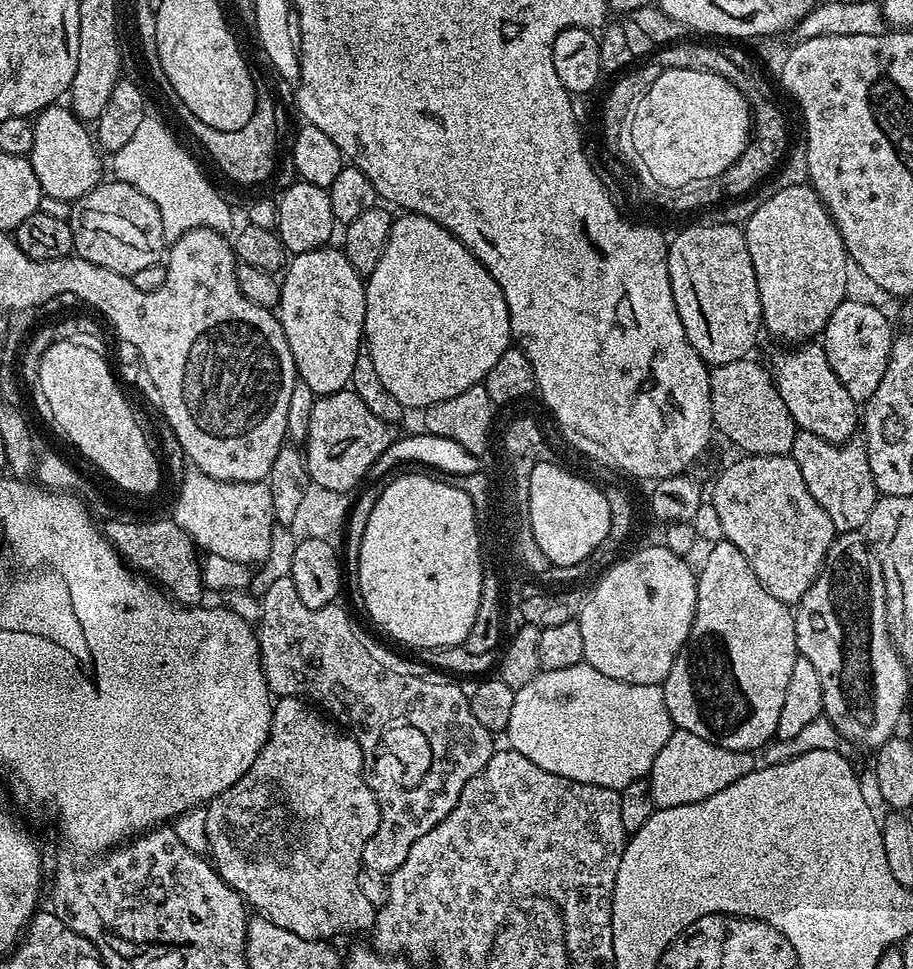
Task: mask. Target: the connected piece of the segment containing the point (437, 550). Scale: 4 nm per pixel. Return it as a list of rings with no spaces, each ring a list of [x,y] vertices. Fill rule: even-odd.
[[[397,475],[390,485],[386,485],[378,502],[371,511],[370,520],[362,536],[361,553],[358,554],[357,574],[360,593],[358,600],[364,603],[368,616],[384,632],[389,632],[396,640],[404,644],[413,644],[416,650],[421,648],[450,648],[463,645],[466,634],[470,634],[470,626],[474,626],[474,614],[478,614],[478,602],[484,576],[481,564],[480,530],[477,527],[475,506],[462,490],[447,485],[446,482],[435,481],[424,475]]]

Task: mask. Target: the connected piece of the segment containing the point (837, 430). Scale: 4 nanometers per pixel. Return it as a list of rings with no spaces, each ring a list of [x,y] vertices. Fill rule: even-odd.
[[[805,342],[783,350],[773,358],[770,371],[797,429],[818,434],[818,438],[831,444],[853,439],[858,432],[858,404],[831,369],[822,344]]]

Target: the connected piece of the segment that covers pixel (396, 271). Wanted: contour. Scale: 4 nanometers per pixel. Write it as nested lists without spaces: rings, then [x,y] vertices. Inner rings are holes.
[[[404,212],[393,219],[390,234],[386,238],[386,246],[382,250],[382,258],[378,258],[378,266],[374,266],[374,270],[367,276],[364,293],[366,294],[366,314],[364,315],[363,343],[370,354],[370,359],[374,362],[374,371],[378,374],[378,378],[385,384],[386,390],[390,390],[390,394],[394,394],[394,398],[402,402],[405,410],[412,410],[412,408],[423,410],[431,404],[444,402],[456,394],[461,394],[475,384],[483,384],[494,362],[498,362],[498,358],[502,358],[504,351],[513,343],[508,303],[498,282],[494,282],[490,270],[486,270],[486,266],[482,266],[482,262],[478,262],[478,258],[474,258],[472,251],[462,242],[458,242],[458,238],[454,238],[446,229],[438,226],[438,222],[419,216],[417,212]]]

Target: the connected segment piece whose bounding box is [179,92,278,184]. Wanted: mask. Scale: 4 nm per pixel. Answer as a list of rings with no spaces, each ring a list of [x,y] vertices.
[[[264,92],[256,93],[256,101],[260,103],[260,112],[254,112],[250,122],[232,126],[225,130],[202,122],[190,110],[181,107],[180,120],[188,127],[188,132],[208,151],[208,156],[236,184],[260,184],[263,180],[271,181],[277,171],[276,164],[276,103],[274,96],[264,96]]]

